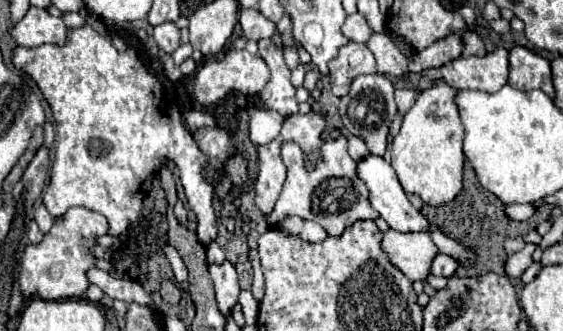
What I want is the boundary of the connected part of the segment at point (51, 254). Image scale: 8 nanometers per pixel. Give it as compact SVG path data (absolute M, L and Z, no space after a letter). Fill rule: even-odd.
M72 207L62 217L54 219L52 229L44 235L40 243L30 243L24 249L20 263L20 291L24 297L40 297L46 301L52 299L78 299L88 289L86 271L94 267L96 257L90 253L90 247L96 243L98 235L108 233L108 221L104 215L88 211L84 207Z

